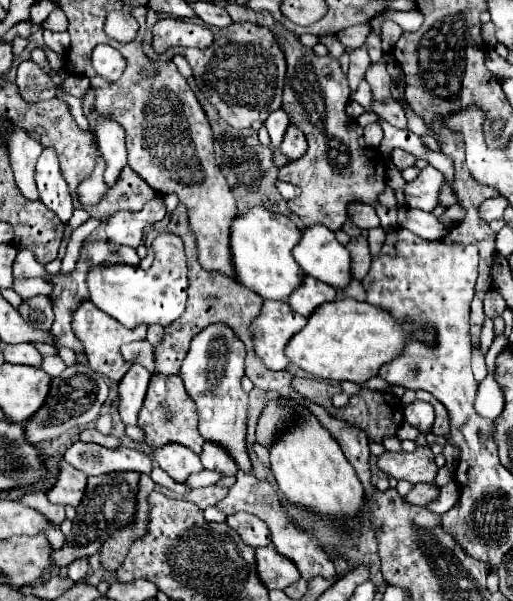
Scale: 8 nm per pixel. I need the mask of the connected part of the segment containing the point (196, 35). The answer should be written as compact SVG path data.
M161 19L155 23L153 27L153 45L155 49L169 49L175 45L183 45L183 47L209 47L209 43L213 43L213 33L193 21L185 21L185 19Z

